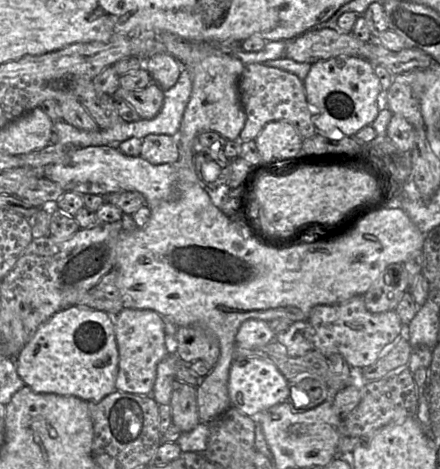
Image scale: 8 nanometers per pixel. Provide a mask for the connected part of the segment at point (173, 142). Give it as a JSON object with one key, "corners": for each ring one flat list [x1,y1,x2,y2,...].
{"corners":[[150,134,142,139,140,156,154,165,175,164,180,158,176,137]]}

